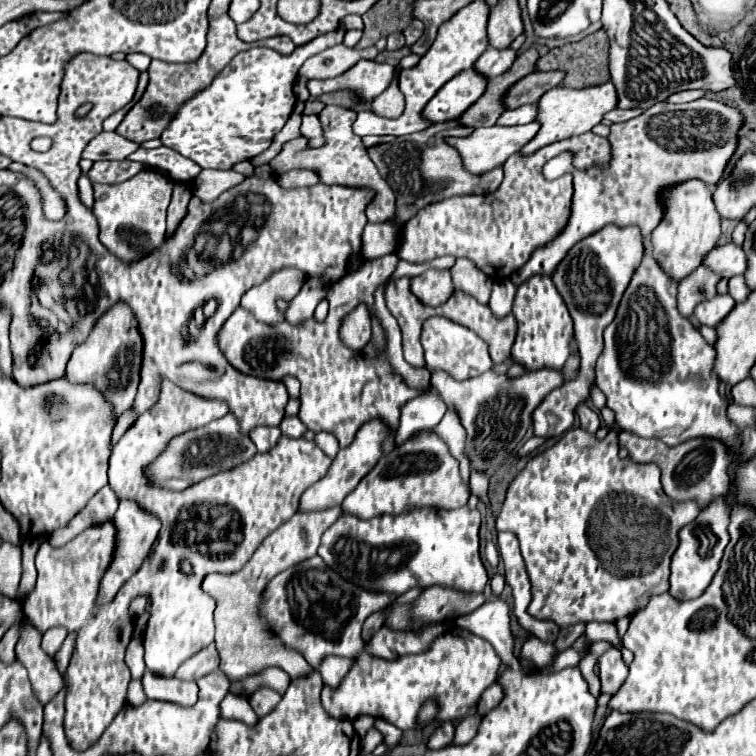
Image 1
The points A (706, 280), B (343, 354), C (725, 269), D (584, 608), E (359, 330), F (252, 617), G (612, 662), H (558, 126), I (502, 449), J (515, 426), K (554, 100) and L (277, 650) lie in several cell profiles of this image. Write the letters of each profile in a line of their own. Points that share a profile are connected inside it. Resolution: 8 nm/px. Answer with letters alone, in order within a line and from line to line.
A
B
C
D
E
F L
G
H K
I J

